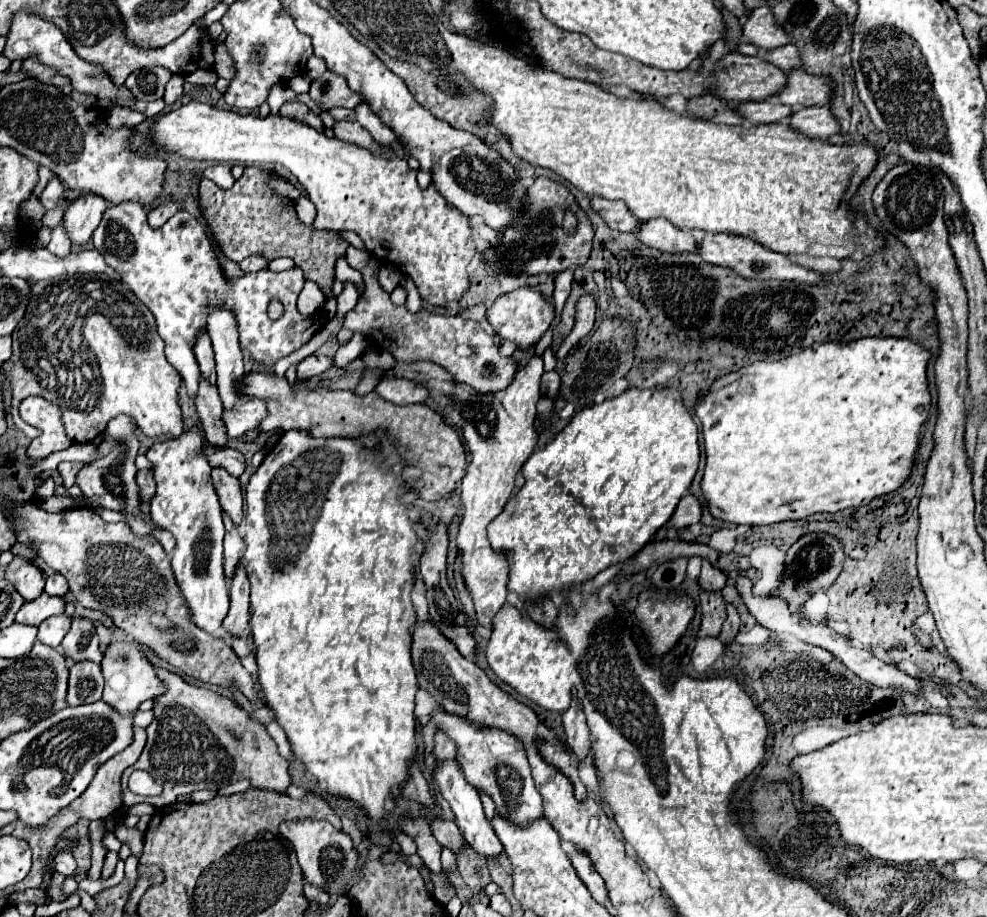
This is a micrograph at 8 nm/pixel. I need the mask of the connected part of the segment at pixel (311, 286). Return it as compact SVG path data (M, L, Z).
M306 280L302 292L300 292L300 298L298 298L298 310L304 314L314 314L318 310L322 310L326 302L326 296L322 296L322 290L318 290L318 284L316 282L310 282Z

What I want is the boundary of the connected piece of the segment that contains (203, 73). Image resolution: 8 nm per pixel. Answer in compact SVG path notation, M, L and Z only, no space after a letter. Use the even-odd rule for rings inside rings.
M198 68L198 70L184 76L185 82L199 86L215 85L217 78L217 74L212 74L212 72L202 68Z

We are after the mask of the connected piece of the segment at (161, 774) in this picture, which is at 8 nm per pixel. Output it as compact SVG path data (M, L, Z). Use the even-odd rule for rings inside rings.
M154 668L166 692L154 698L154 720L146 728L148 742L136 764L124 770L122 792L124 804L148 802L158 808L176 802L178 796L190 794L194 790L220 790L230 782L248 778L252 788L286 792L292 778L288 774L288 760L284 760L276 748L276 742L268 736L262 724L252 722L252 718L238 708L230 698L216 694L204 686L194 686L182 676L166 670ZM234 736L240 736L236 740ZM134 770L146 770L156 782L162 784L160 796L138 796L128 788L128 780Z

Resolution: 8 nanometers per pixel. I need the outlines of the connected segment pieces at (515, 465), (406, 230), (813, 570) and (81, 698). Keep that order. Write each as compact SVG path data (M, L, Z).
M534 354L528 360L528 364L516 372L514 382L506 390L500 390L498 394L474 394L474 390L470 390L470 386L462 386L460 382L454 382L454 378L450 378L450 374L446 374L446 370L442 370L442 366L434 366L434 362L396 362L394 368L390 368L382 374L382 378L398 376L398 378L410 378L412 382L418 382L420 386L426 384L426 390L430 390L430 398L438 406L444 422L448 422L450 426L456 428L456 432L462 436L468 452L472 454L472 462L468 464L468 472L460 482L460 496L462 496L466 512L464 512L464 518L460 522L458 552L462 554L462 562L464 562L462 574L464 574L466 586L468 586L468 590L474 598L478 622L486 628L492 628L492 618L496 616L496 612L506 602L506 582L508 582L506 558L494 554L494 550L488 542L488 536L486 536L486 528L504 510L504 504L508 502L508 498L514 492L516 474L520 472L522 464L530 458L530 454L536 448L538 432L534 430L534 420L536 420L536 402L540 400L540 378L542 378L542 374L544 374L542 356L538 356L538 354Z
M188 102L180 108L154 118L150 124L150 134L146 140L162 152L178 154L192 160L210 160L210 162L230 162L230 164L282 164L286 166L302 186L306 186L308 198L316 206L314 228L318 230L352 230L356 232L370 254L402 268L404 274L410 274L418 292L424 300L434 306L446 306L452 300L460 300L462 292L468 288L466 266L474 256L474 250L468 250L470 226L466 216L450 206L430 184L428 190L420 190L416 180L417 171L408 168L404 158L384 160L372 156L368 150L342 142L338 138L328 138L318 134L314 128L294 122L280 116L240 116L230 110L220 110L202 102Z
M806 534L802 538L796 540L796 544L792 544L786 552L786 568L784 568L784 576L782 576L782 584L778 590L770 592L770 596L778 596L782 600L788 602L790 612L800 612L804 602L810 596L810 582L818 580L820 588L830 586L840 570L842 570L842 562L844 562L844 544L832 536L832 534Z
M74 662L70 666L70 682L68 682L68 704L80 706L90 704L102 698L104 678L100 672L100 664L96 662Z

